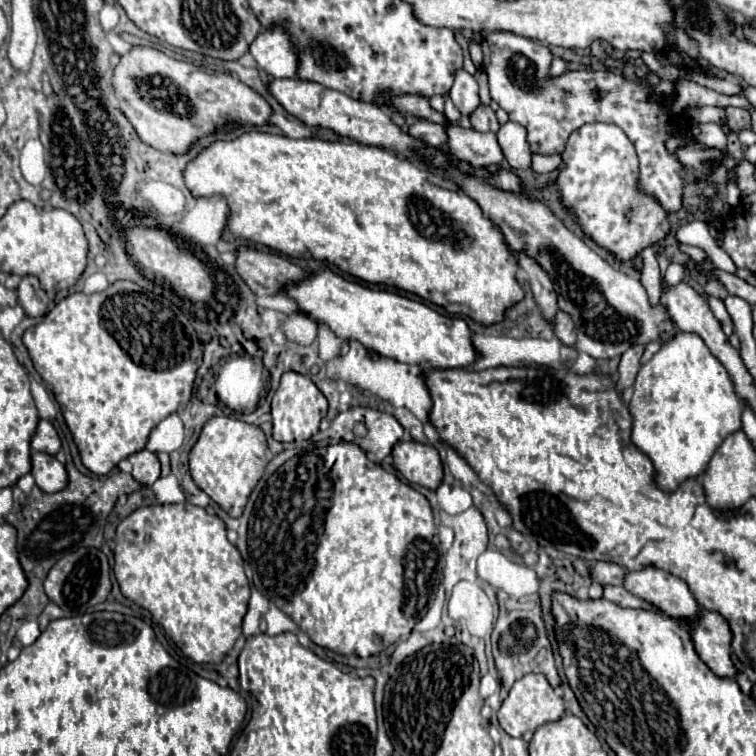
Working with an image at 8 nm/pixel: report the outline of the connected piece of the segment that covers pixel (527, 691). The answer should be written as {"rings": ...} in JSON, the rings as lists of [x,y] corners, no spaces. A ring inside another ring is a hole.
{"rings":[[[526,674],[508,692],[506,700],[502,702],[502,708],[498,710],[498,720],[506,734],[510,734],[514,738],[522,738],[524,732],[534,732],[538,726],[558,720],[562,714],[564,714],[564,700],[554,694],[554,688],[548,684],[546,676],[544,674]]]}

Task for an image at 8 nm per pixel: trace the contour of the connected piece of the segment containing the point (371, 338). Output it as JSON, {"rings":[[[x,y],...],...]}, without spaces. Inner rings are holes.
{"rings":[[[330,268],[308,274],[298,284],[290,284],[286,292],[302,314],[318,324],[326,324],[342,340],[358,340],[366,350],[378,356],[418,364],[428,370],[464,368],[476,358],[468,324],[462,318],[442,316],[424,302],[410,300],[396,292],[372,290],[358,282],[350,282]]]}

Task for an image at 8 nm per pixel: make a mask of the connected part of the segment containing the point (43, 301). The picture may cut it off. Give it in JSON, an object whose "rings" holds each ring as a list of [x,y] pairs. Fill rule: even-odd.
{"rings":[[[22,276],[18,286],[18,304],[32,318],[44,316],[48,310],[48,296],[36,276]]]}

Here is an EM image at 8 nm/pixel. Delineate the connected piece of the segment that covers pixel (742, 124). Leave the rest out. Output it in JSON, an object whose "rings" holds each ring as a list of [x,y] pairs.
{"rings":[[[726,108],[726,118],[728,118],[728,126],[732,130],[742,130],[742,128],[750,128],[750,114],[748,110],[742,108]]]}

